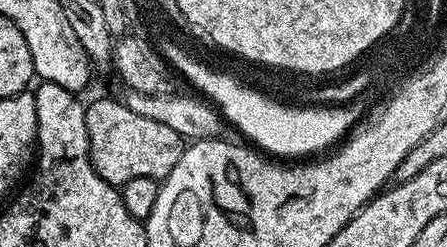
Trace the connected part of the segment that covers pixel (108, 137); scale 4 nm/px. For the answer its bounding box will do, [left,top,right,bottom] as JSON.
[84,97,186,187]

